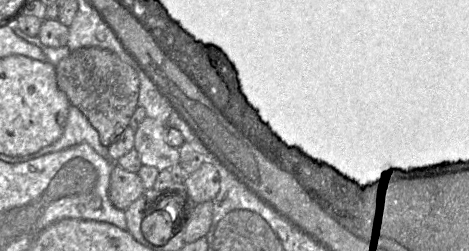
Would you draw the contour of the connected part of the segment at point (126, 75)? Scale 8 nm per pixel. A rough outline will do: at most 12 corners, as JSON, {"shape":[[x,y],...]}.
{"shape":[[97,47],[55,65],[59,89],[108,147],[138,107],[136,71]]}

